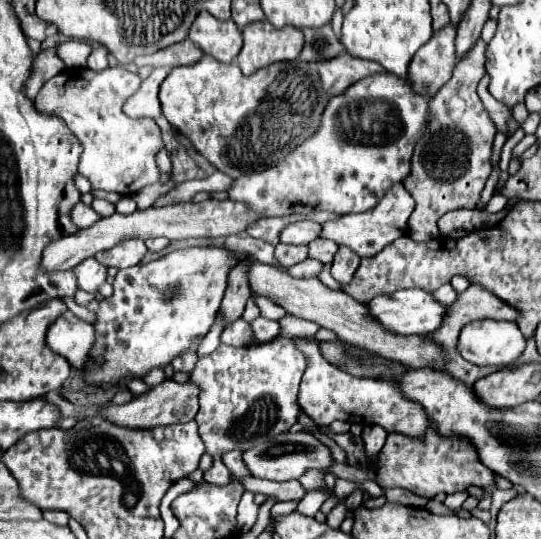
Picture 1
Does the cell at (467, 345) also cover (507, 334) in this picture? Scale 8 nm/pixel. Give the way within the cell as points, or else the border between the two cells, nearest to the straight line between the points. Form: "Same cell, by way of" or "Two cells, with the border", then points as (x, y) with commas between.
Same cell, by way of (486, 340)

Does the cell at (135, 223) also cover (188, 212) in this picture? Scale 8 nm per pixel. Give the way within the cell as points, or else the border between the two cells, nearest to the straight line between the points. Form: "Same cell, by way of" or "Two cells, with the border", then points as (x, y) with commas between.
Same cell, by way of (162, 216)

